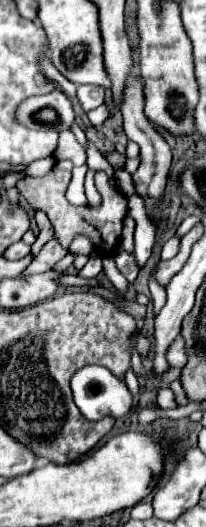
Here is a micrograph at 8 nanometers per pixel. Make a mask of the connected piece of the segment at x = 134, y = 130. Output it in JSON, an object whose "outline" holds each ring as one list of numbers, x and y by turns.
{"outline":[[133,52,133,60,135,60,135,68,133,68,133,80,127,84,127,90,123,94,123,106,121,106,121,112,123,112,123,132,127,134,129,140,137,142,141,152,141,164,137,168,137,172,131,174,133,178,133,184,135,184,135,192,141,196,141,198,161,198,163,196,163,190,165,190,165,182,167,182,167,172,169,172,169,166,171,166,171,148,169,144,155,132,153,124,147,120,147,116,143,114,143,80,139,76,139,68,137,68,137,52]]}

